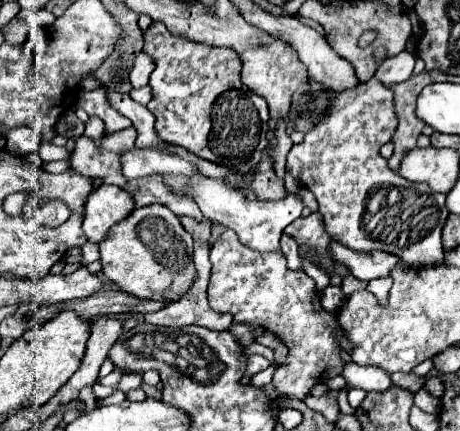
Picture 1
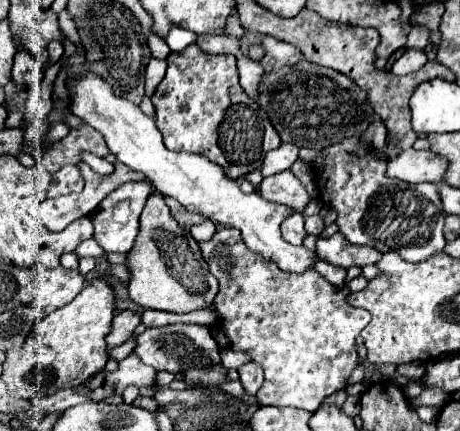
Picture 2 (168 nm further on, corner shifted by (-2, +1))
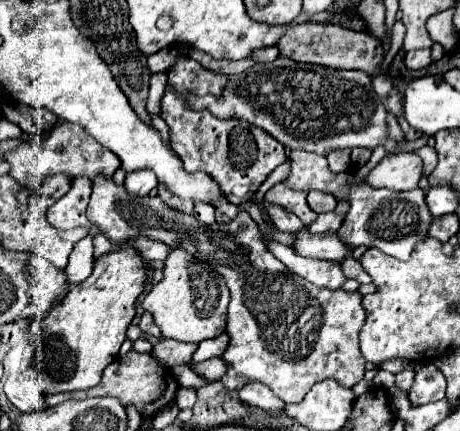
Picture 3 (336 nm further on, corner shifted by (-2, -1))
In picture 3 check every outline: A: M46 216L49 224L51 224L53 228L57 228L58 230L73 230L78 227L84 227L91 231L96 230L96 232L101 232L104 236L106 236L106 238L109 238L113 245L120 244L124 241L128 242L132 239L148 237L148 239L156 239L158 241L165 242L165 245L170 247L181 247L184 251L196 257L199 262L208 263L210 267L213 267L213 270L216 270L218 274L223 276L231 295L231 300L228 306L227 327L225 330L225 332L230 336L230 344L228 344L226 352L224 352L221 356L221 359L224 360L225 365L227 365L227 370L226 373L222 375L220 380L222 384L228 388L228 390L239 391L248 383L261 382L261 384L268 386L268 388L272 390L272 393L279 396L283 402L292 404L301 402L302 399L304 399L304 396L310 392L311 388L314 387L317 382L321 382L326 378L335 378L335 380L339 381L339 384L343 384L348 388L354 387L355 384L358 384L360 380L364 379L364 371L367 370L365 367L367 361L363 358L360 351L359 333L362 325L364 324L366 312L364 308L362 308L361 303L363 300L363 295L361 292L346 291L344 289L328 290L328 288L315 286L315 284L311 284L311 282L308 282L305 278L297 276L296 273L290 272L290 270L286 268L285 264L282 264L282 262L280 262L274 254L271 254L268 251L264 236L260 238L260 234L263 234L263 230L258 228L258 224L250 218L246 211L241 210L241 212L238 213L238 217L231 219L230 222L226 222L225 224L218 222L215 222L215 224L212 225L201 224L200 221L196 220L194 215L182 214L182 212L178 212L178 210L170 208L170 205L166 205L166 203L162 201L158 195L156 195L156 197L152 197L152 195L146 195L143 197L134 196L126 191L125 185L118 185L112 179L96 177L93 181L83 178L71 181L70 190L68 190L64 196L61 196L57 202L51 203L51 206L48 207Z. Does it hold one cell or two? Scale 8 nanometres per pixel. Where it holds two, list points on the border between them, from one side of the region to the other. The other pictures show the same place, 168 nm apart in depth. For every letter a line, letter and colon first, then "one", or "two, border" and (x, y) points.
A: two, border (93, 181), (85, 216), (94, 229)

